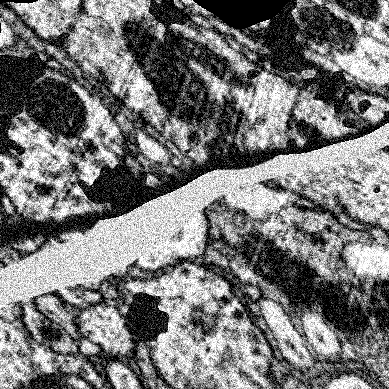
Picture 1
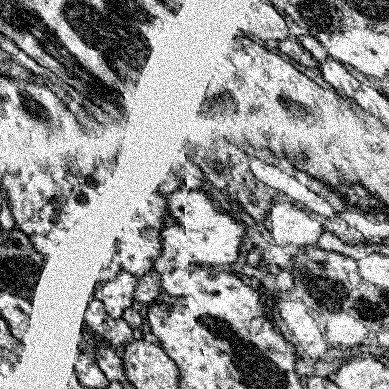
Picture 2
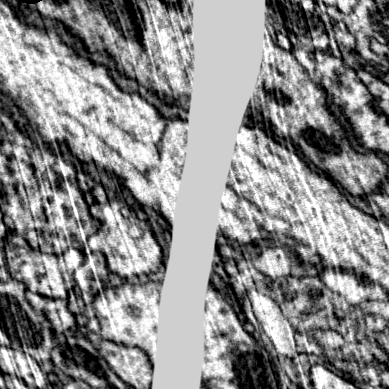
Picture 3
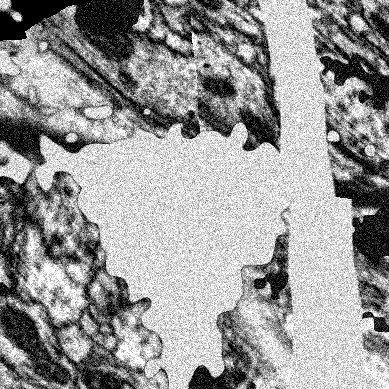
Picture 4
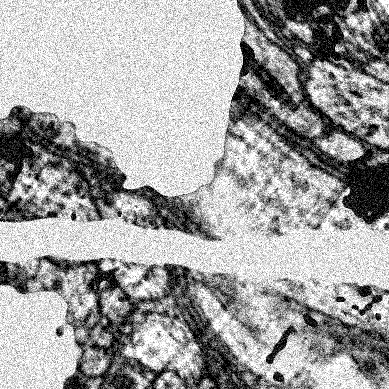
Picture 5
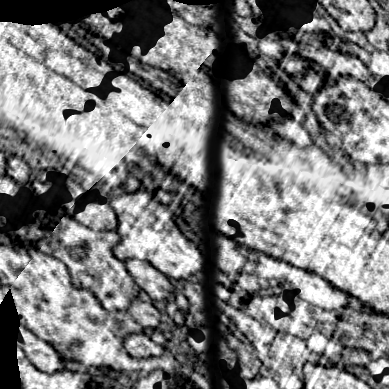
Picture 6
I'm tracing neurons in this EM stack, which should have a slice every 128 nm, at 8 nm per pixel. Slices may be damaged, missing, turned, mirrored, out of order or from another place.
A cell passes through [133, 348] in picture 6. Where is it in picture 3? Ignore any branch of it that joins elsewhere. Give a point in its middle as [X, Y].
[56, 312]

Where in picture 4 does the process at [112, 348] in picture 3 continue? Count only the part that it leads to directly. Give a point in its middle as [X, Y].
[153, 387]

